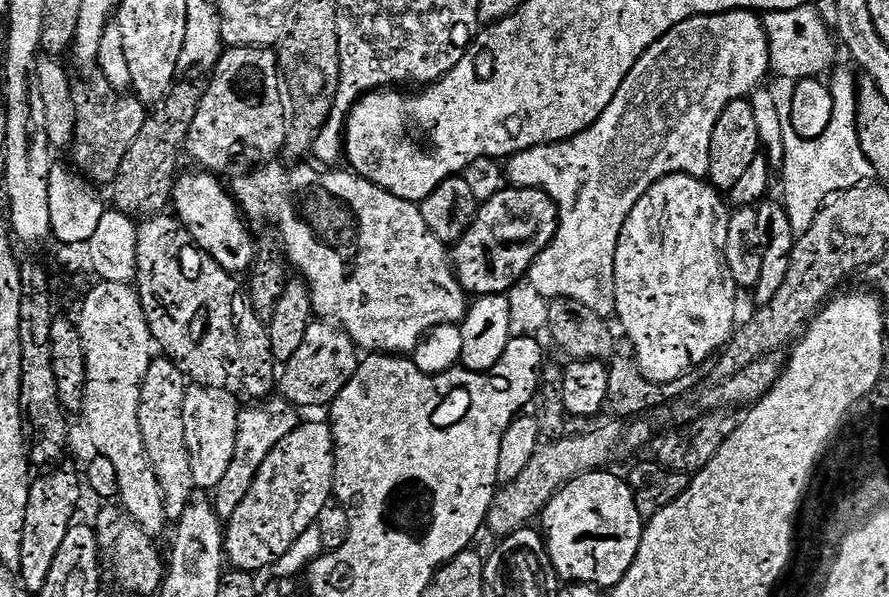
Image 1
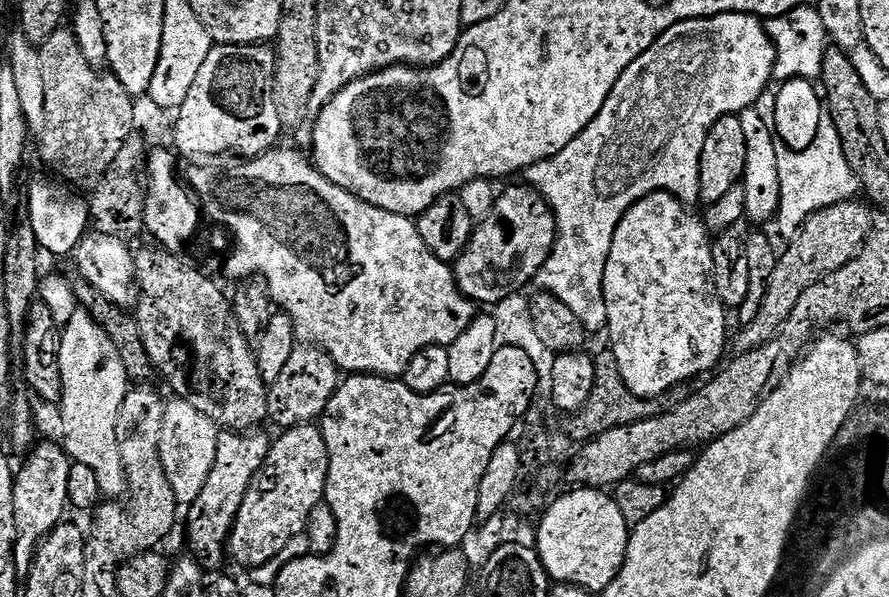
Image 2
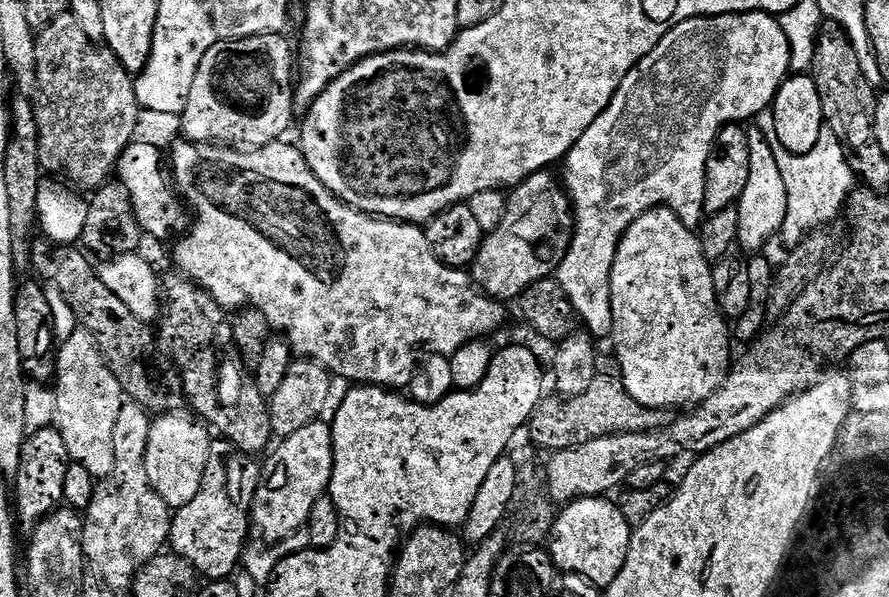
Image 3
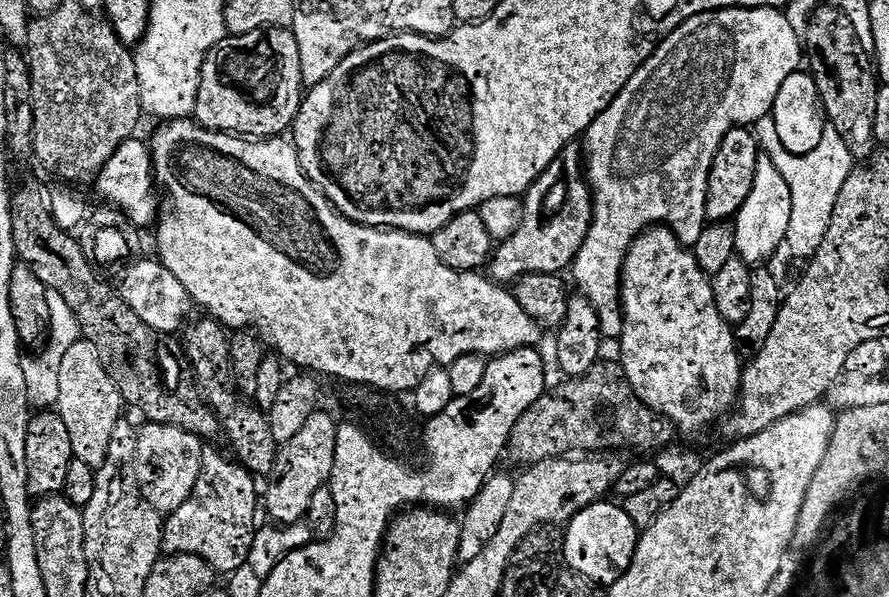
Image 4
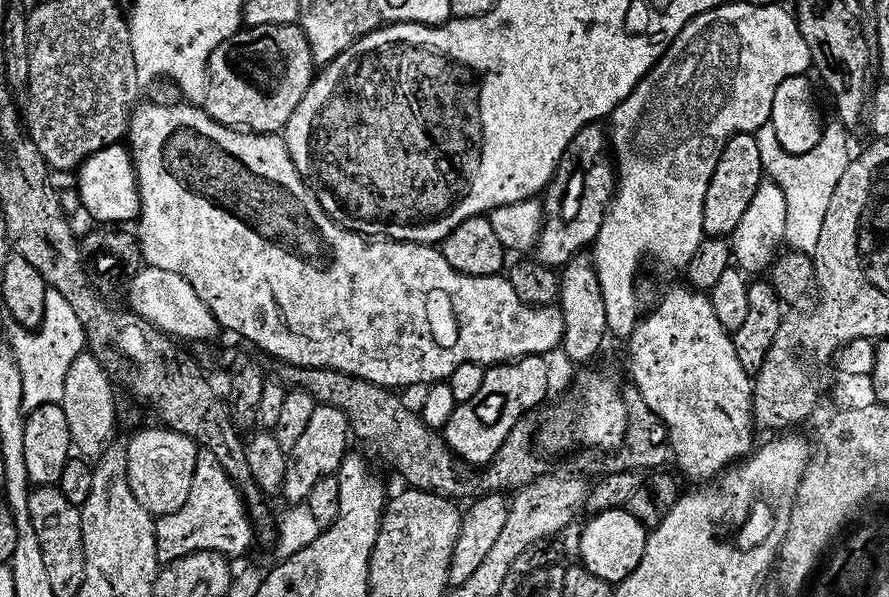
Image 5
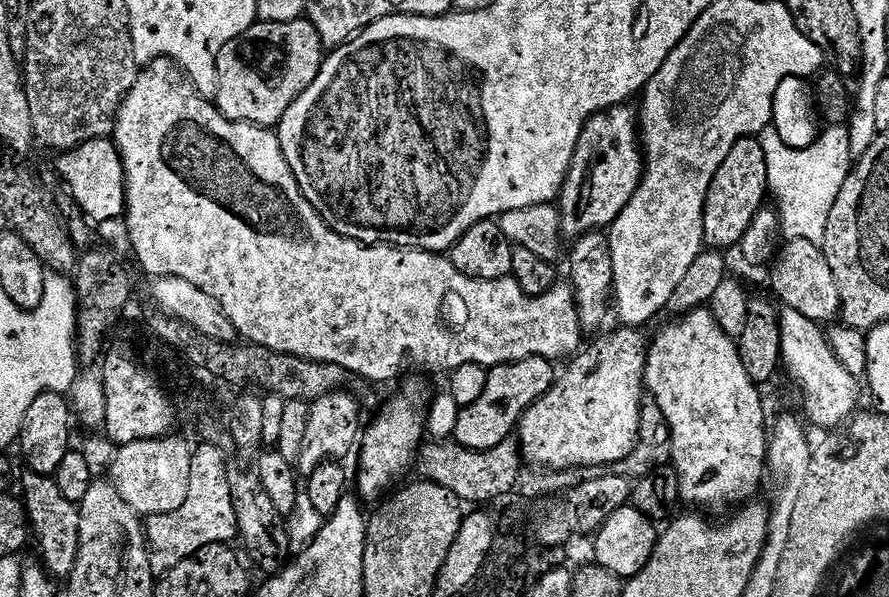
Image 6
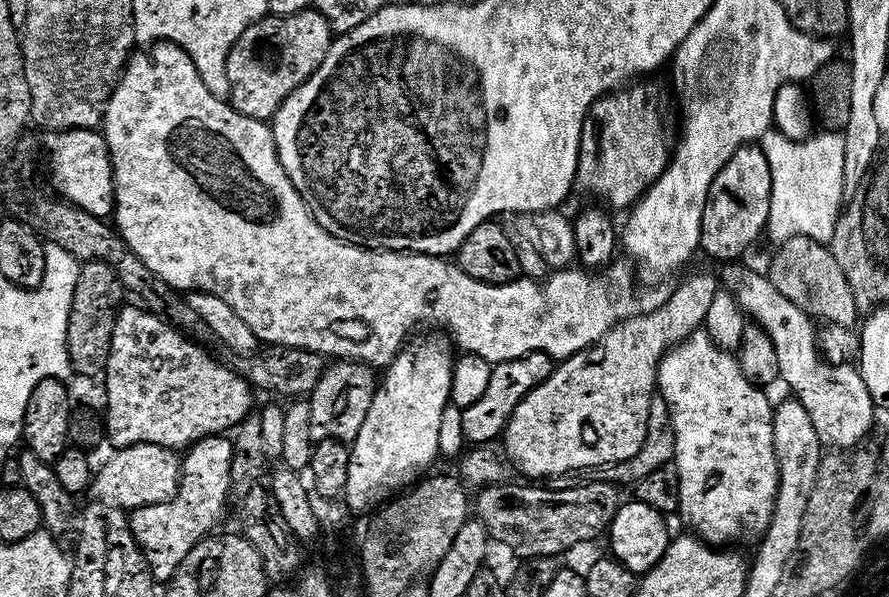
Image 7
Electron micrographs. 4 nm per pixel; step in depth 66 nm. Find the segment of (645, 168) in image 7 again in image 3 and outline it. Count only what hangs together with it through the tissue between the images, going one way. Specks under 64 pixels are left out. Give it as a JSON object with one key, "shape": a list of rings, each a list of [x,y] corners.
{"shape":[[[545,170],[528,176],[521,184],[511,189],[507,197],[507,208],[504,217],[498,223],[493,232],[485,235],[479,254],[470,265],[472,283],[484,293],[491,296],[497,302],[515,301],[532,284],[540,279],[551,277],[557,271],[562,258],[568,252],[572,244],[572,233],[574,231],[574,209],[571,199],[558,181],[552,177],[551,171]]]}

